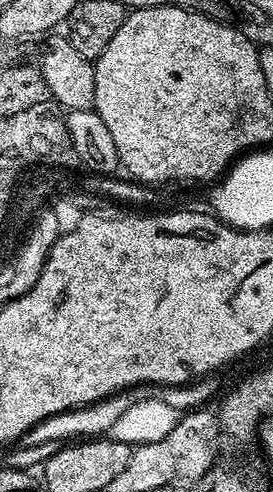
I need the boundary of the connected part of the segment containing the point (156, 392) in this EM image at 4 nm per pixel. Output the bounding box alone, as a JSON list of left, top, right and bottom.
[18,378,220,448]

